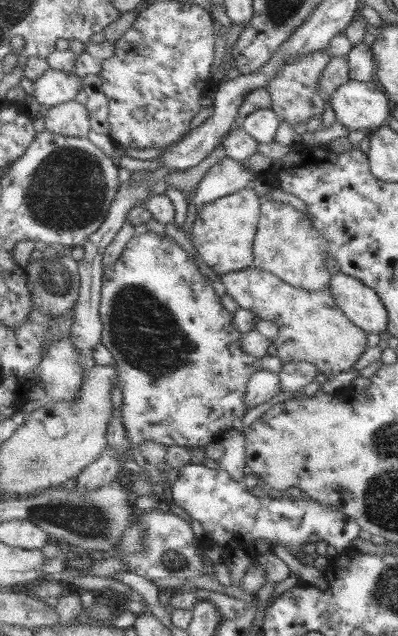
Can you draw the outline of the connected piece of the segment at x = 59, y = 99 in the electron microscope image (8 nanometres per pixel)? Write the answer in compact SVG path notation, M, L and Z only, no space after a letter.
M50 68L36 81L35 97L39 104L51 109L76 100L82 88L84 88L84 79L79 78L75 71L70 73Z

